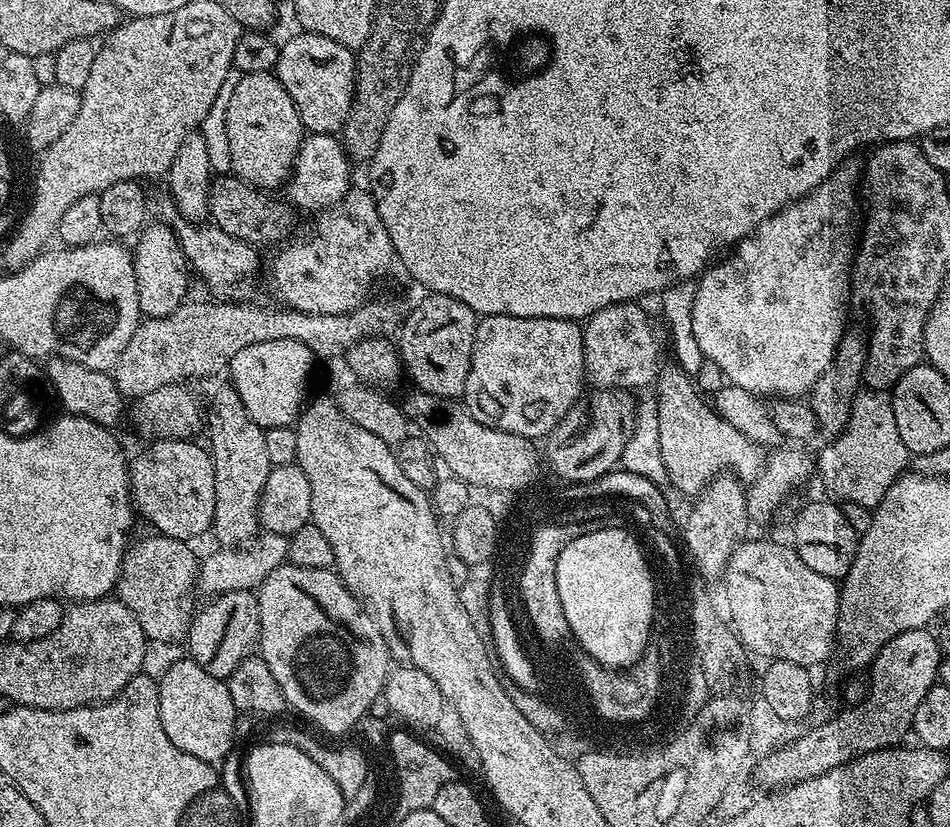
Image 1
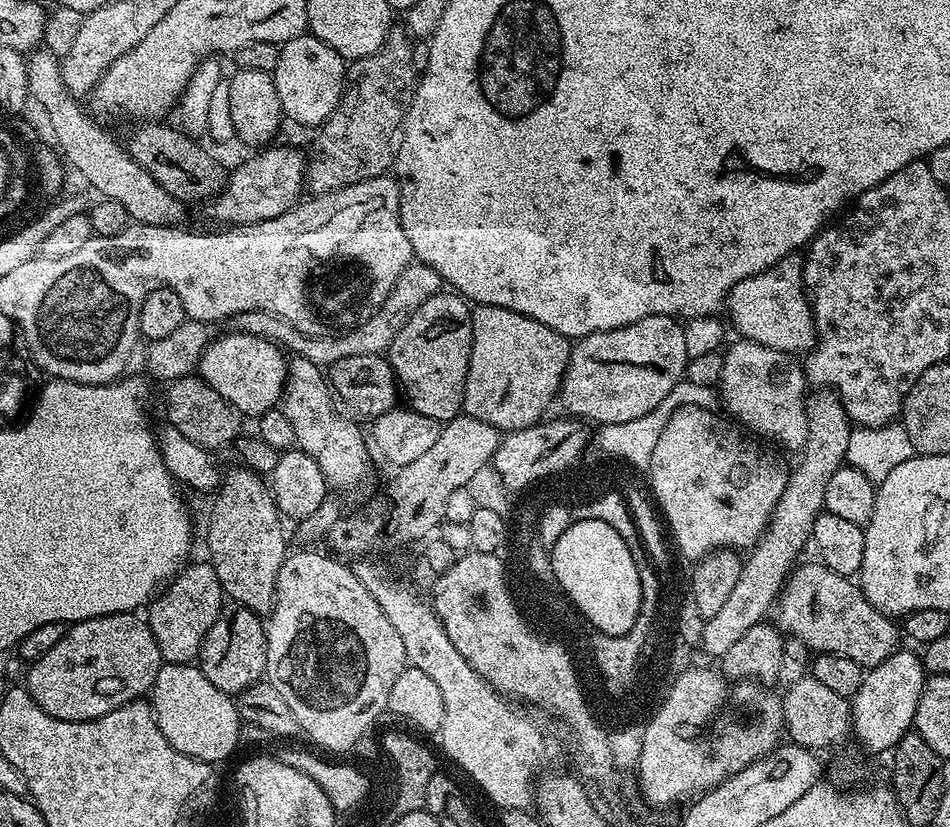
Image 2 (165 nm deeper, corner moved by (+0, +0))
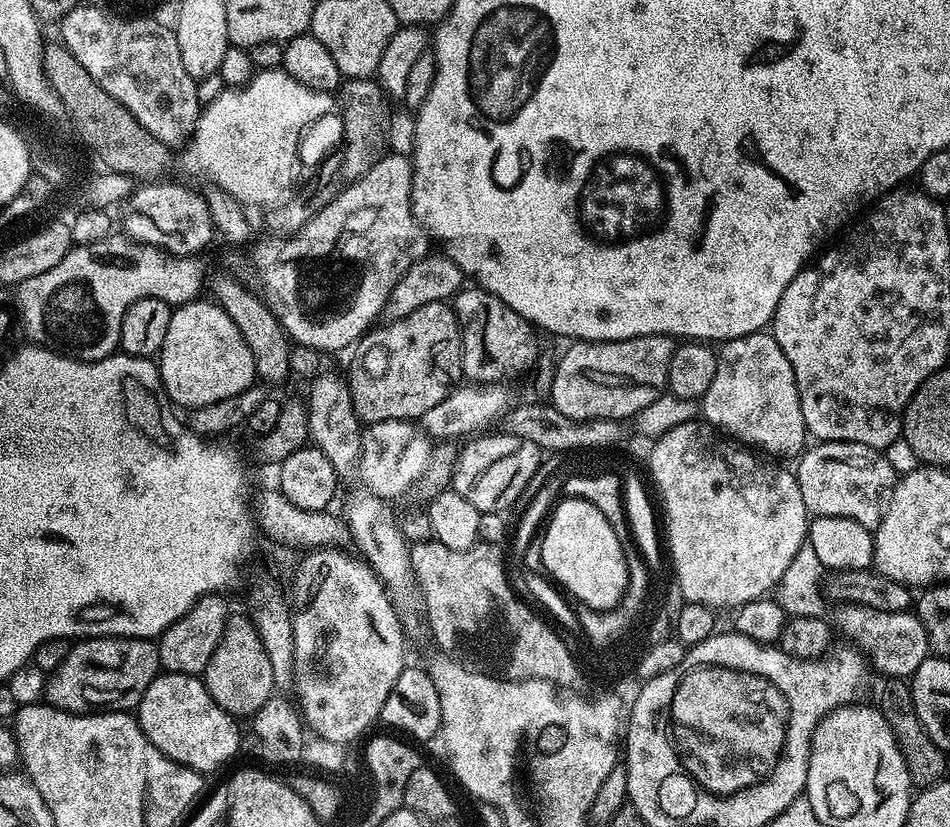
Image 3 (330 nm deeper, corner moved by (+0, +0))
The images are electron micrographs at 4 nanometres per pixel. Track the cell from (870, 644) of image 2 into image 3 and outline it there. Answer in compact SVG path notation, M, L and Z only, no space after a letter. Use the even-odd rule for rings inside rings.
M841 603L836 612L835 627L858 650L869 665L872 664L884 678L911 678L930 655L928 635L919 616L911 611L883 612L861 604Z

